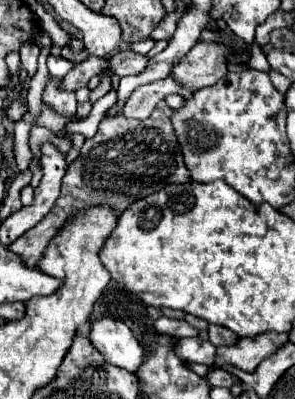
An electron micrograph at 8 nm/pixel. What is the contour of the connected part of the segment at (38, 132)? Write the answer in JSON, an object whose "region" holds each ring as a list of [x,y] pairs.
{"region":[[[32,126],[32,130],[30,130],[30,148],[32,148],[32,154],[38,154],[40,146],[44,142],[54,142],[54,140],[56,140],[56,134],[52,130],[46,130],[44,126]]]}

